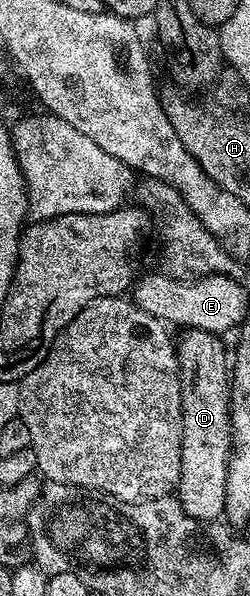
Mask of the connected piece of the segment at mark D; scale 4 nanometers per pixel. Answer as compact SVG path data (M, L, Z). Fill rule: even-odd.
M194 328L183 335L176 345L181 381L181 463L176 498L188 517L205 525L221 520L224 515L227 457L231 447L230 367L219 336Z

